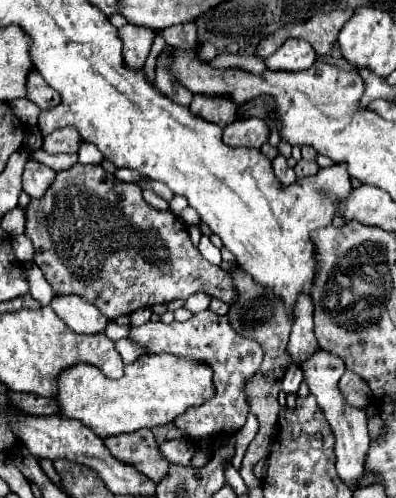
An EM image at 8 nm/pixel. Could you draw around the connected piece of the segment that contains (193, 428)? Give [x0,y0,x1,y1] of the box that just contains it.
[130,309,262,441]

